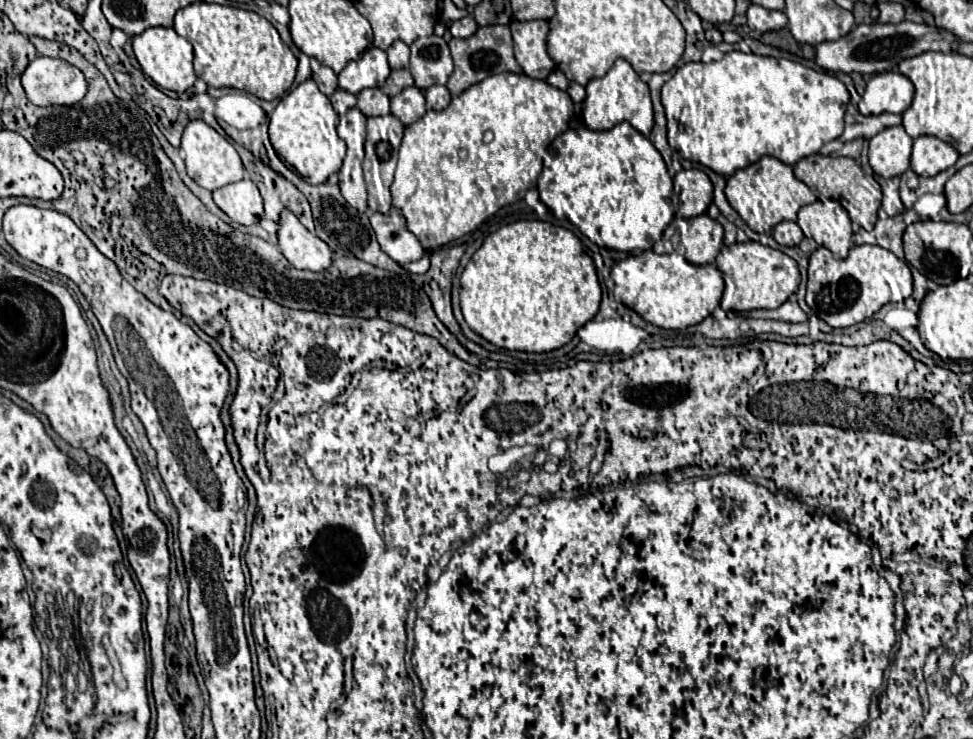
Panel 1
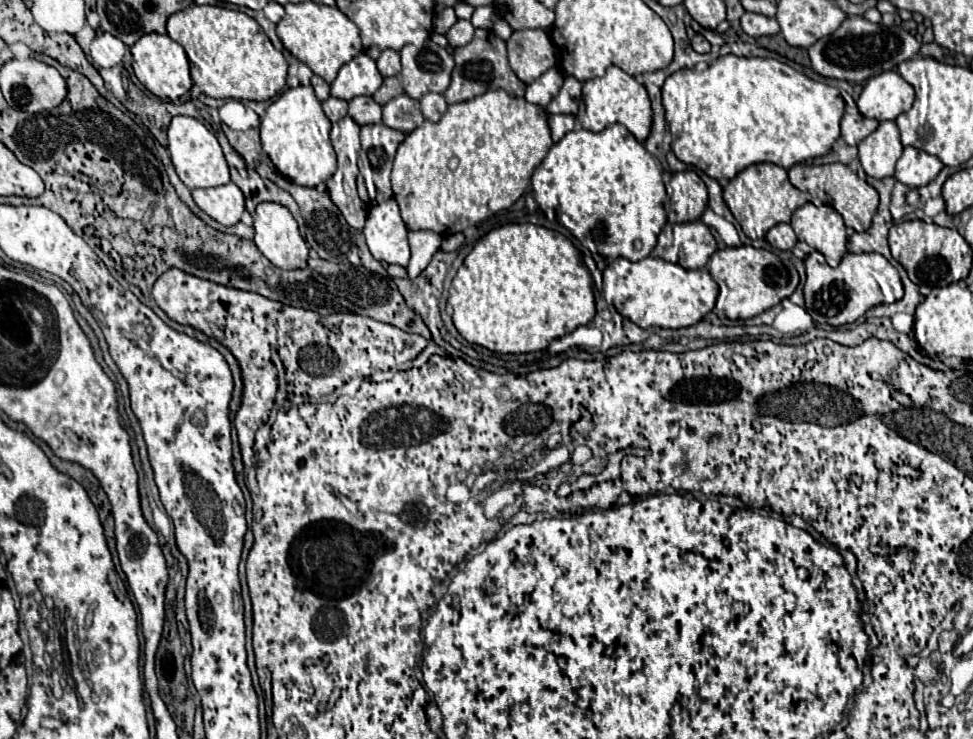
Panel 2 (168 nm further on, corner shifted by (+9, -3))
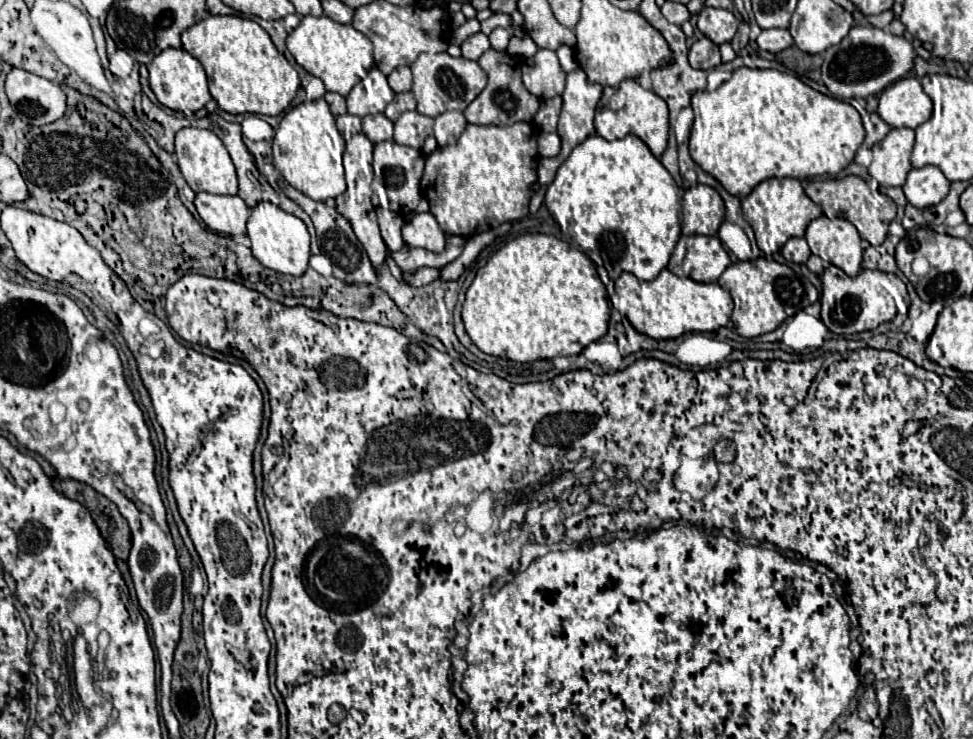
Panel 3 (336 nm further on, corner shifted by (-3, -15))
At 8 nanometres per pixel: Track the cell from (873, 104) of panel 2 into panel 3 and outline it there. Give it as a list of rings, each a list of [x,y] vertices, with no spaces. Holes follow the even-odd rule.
[[[915,76],[901,78],[887,86],[879,98],[879,116],[891,126],[891,128],[917,128],[919,124],[927,122],[931,118],[931,98],[923,92],[921,82]]]

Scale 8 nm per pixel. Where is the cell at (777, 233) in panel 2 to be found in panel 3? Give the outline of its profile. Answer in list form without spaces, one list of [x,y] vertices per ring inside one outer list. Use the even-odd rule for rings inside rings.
[[[791,238],[785,246],[783,246],[783,256],[789,262],[797,262],[797,264],[805,264],[807,258],[811,256],[811,250],[807,246],[805,238]]]

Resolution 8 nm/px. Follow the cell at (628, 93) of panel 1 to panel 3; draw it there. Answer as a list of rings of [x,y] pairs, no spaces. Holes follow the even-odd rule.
[[[623,80],[619,86],[615,88],[607,86],[603,90],[601,102],[595,112],[595,130],[605,140],[625,138],[627,134],[635,134],[649,146],[649,150],[657,158],[661,158],[669,138],[669,110],[665,100],[659,98],[655,92],[643,90],[635,80]]]

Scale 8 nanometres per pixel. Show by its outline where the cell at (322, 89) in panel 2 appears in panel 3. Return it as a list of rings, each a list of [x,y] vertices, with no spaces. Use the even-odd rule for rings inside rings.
[[[327,92],[325,94],[325,100],[333,112],[333,116],[339,116],[339,114],[345,114],[347,108],[345,108],[345,98],[341,94],[335,94],[335,92]]]

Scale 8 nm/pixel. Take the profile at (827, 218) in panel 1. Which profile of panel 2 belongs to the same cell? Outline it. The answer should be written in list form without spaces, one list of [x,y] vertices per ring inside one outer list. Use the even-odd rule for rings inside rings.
[[[805,204],[795,210],[791,226],[797,238],[819,250],[831,268],[847,254],[847,236],[841,214],[833,206]]]

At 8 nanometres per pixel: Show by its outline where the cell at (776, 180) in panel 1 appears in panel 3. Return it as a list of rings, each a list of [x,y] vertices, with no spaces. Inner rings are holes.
[[[769,178],[769,180],[761,182],[759,186],[755,186],[755,190],[747,198],[743,198],[743,216],[755,232],[757,246],[767,256],[779,252],[789,238],[803,236],[807,224],[811,220],[819,218],[821,214],[823,214],[821,206],[817,206],[805,194],[803,184],[795,178]]]

